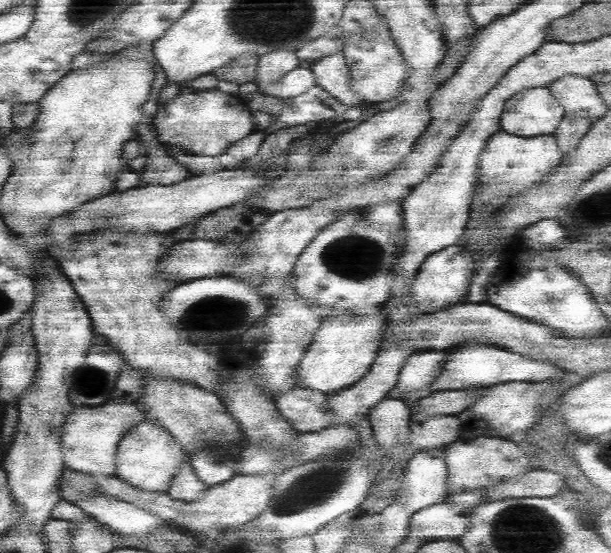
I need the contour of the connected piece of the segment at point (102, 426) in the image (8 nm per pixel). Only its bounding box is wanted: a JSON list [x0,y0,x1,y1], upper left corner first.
[62,401,146,477]

